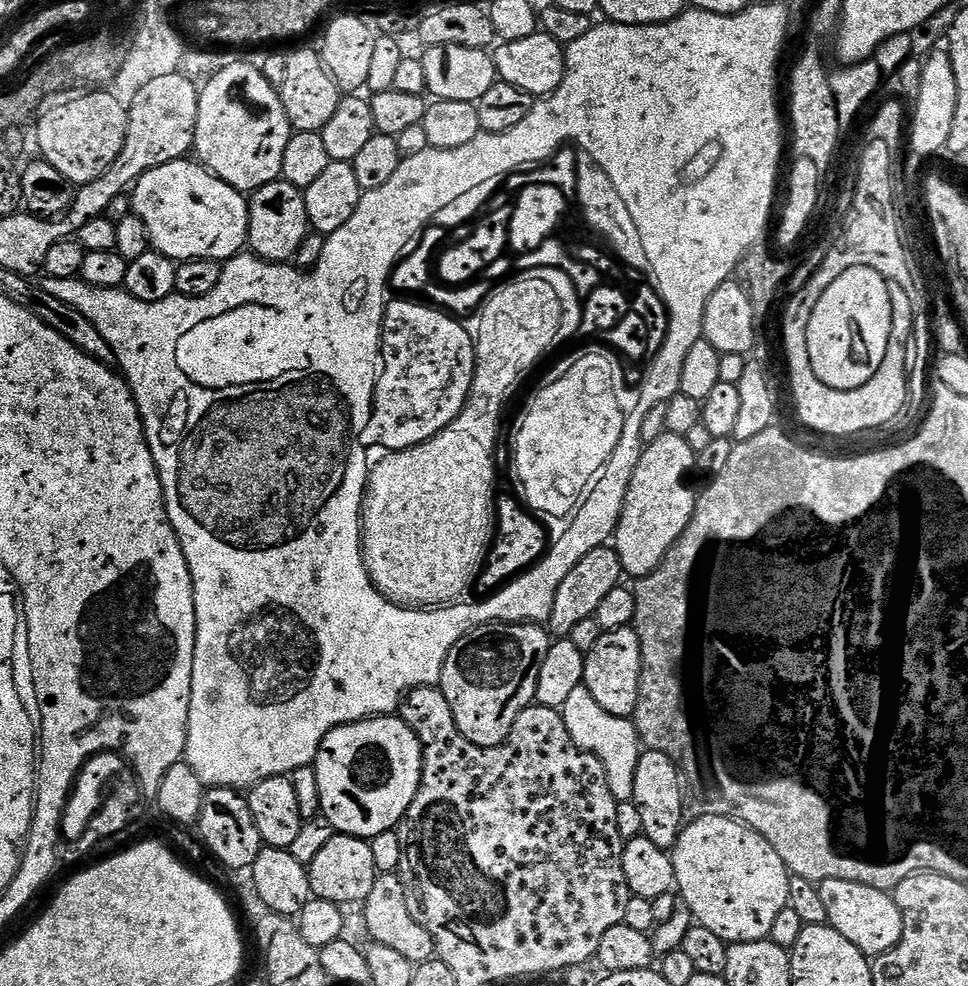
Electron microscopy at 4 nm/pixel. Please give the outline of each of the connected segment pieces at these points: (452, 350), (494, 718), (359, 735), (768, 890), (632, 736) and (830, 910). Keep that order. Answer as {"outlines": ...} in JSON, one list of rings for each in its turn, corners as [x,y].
{"outlines":[[[[395,303],[387,318],[387,371],[379,385],[377,411],[372,419],[371,429],[363,434],[365,445],[377,444],[384,452],[400,452],[414,445],[428,441],[434,434],[452,424],[462,411],[472,389],[469,377],[472,375],[472,349],[464,328],[458,322],[450,321],[443,314],[415,307],[412,304]]],[[[536,622],[484,624],[468,632],[450,650],[439,688],[454,710],[454,722],[470,742],[483,748],[498,746],[508,737],[518,714],[535,701],[538,670],[546,662],[550,633]]],[[[399,715],[374,716],[332,728],[318,750],[314,767],[318,774],[320,811],[330,822],[333,833],[357,836],[370,842],[378,834],[393,831],[404,819],[406,810],[410,810],[410,802],[414,802],[422,778],[424,752],[414,730],[410,730]]],[[[704,816],[681,827],[680,837],[671,848],[670,855],[679,899],[683,907],[692,911],[695,923],[706,926],[706,930],[718,934],[718,938],[728,945],[768,939],[774,918],[778,918],[778,914],[788,907],[790,873],[782,858],[778,858],[778,850],[774,850],[774,846],[770,846],[762,834],[730,817]]],[[[581,686],[570,693],[563,706],[566,730],[570,730],[570,738],[584,752],[594,754],[606,766],[606,782],[610,782],[610,794],[616,801],[631,801],[634,794],[634,774],[638,770],[638,762],[642,745],[636,732],[636,725],[629,717],[615,716],[607,710],[602,710],[598,702],[594,702],[590,690]]],[[[827,880],[818,887],[822,894],[822,903],[826,905],[829,926],[838,930],[842,938],[854,942],[854,946],[858,946],[858,950],[862,950],[865,956],[881,956],[902,938],[902,914],[889,893],[874,890],[874,886],[862,886],[862,882],[841,880]]]]}

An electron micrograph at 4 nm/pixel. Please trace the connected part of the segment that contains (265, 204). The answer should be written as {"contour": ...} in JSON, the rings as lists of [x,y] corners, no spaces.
{"contour":[[[281,178],[251,193],[248,206],[248,244],[255,255],[264,260],[291,261],[298,246],[302,246],[302,238],[306,238],[309,231],[306,202],[301,189],[287,184]]]}

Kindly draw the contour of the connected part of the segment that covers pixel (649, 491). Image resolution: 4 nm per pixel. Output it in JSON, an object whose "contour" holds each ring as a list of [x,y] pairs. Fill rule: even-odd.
{"contour":[[[665,432],[645,447],[634,478],[626,490],[620,521],[616,527],[614,547],[625,573],[629,577],[643,578],[659,566],[666,550],[678,542],[696,510],[697,493],[684,485],[688,471],[696,468],[696,455],[683,436]]]}

